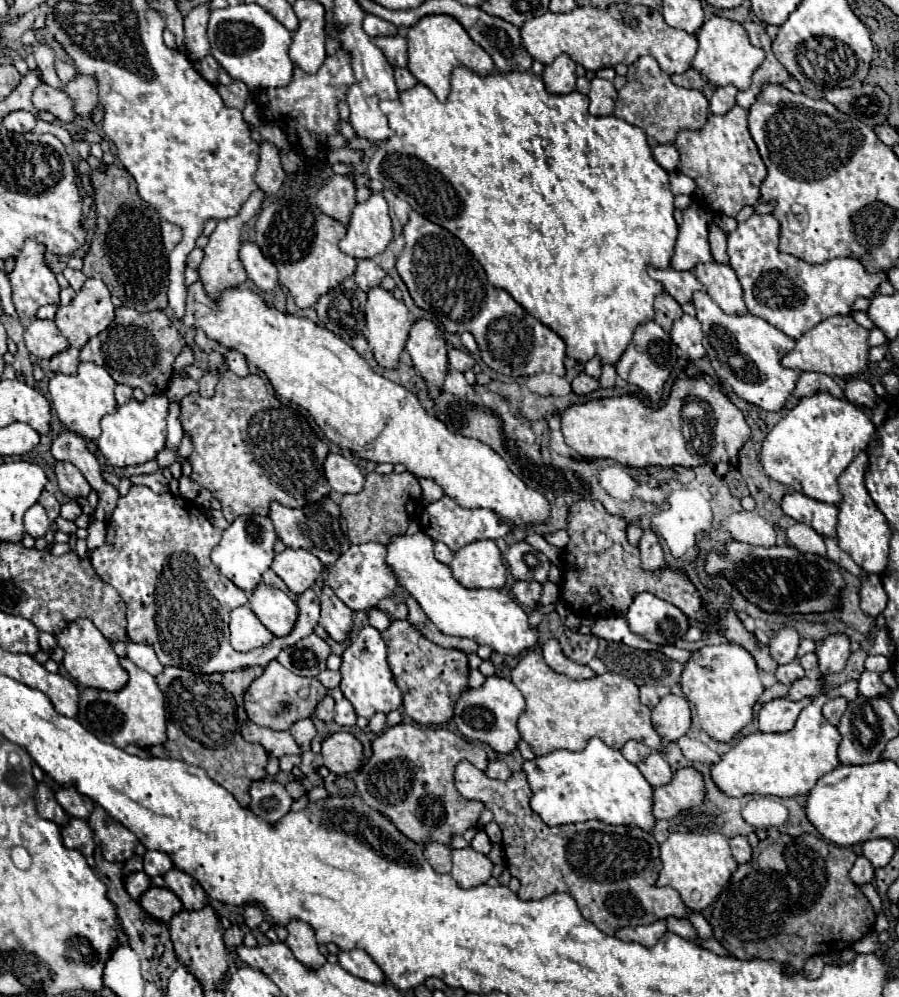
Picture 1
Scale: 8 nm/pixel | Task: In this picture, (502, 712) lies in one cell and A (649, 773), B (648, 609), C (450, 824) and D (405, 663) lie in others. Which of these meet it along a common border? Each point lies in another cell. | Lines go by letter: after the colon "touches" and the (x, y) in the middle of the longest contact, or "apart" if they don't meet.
A: apart
B: apart
C: touches (470, 740)
D: touches (456, 700)

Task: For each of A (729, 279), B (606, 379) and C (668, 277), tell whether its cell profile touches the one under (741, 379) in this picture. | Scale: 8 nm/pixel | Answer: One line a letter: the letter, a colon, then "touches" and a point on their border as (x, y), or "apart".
A: touches (722, 308)
B: apart
C: touches (696, 290)

